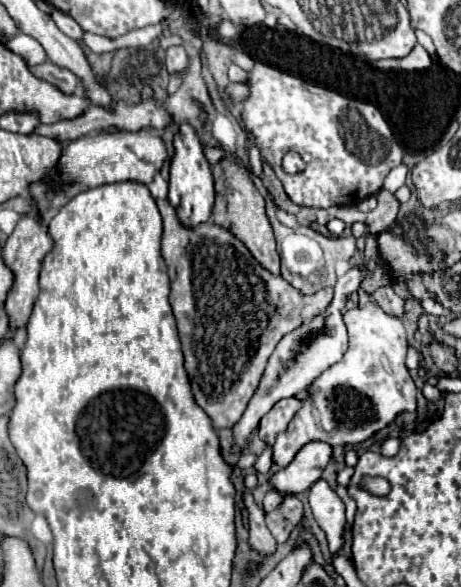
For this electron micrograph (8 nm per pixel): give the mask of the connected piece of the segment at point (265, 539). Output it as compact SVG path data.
M245 494L245 506L249 510L249 546L261 556L269 556L275 552L277 542L265 526L265 512L255 506L253 496Z

